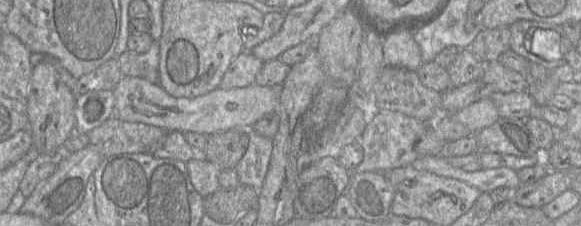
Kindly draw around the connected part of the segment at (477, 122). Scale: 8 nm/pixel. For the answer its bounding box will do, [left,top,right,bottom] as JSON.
[449,98,500,134]

